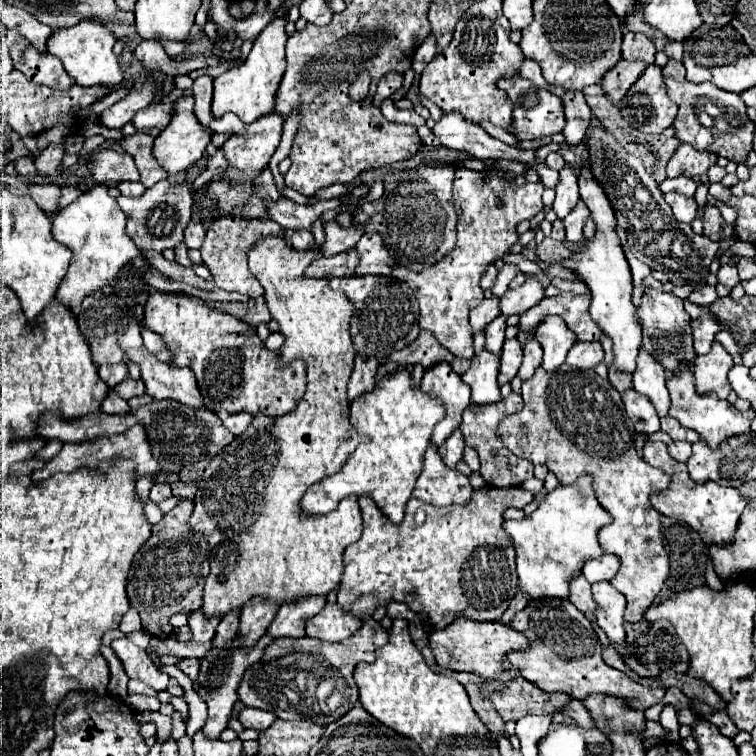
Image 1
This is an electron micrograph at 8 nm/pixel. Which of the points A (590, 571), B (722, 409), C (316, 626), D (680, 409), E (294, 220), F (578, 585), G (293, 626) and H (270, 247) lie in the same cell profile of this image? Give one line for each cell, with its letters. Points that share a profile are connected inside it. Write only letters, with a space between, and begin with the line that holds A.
A
B D
C
E
F
G
H

